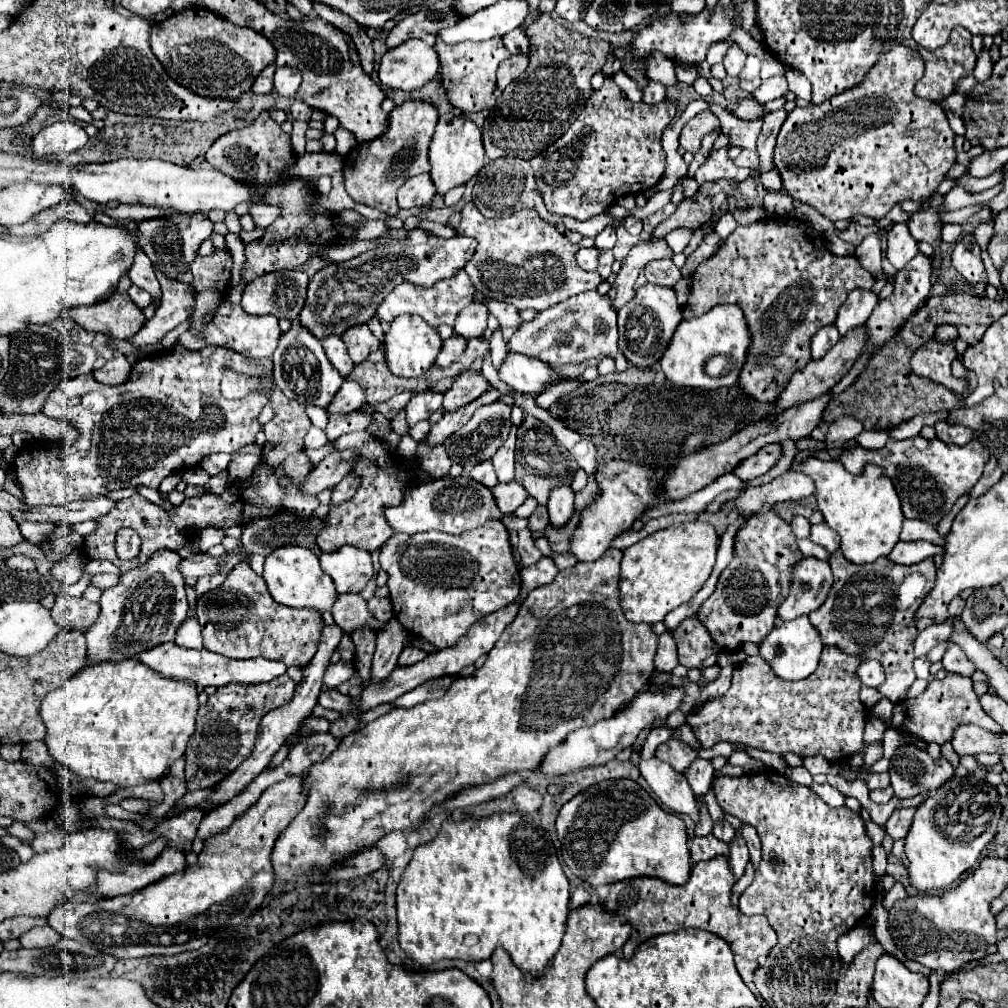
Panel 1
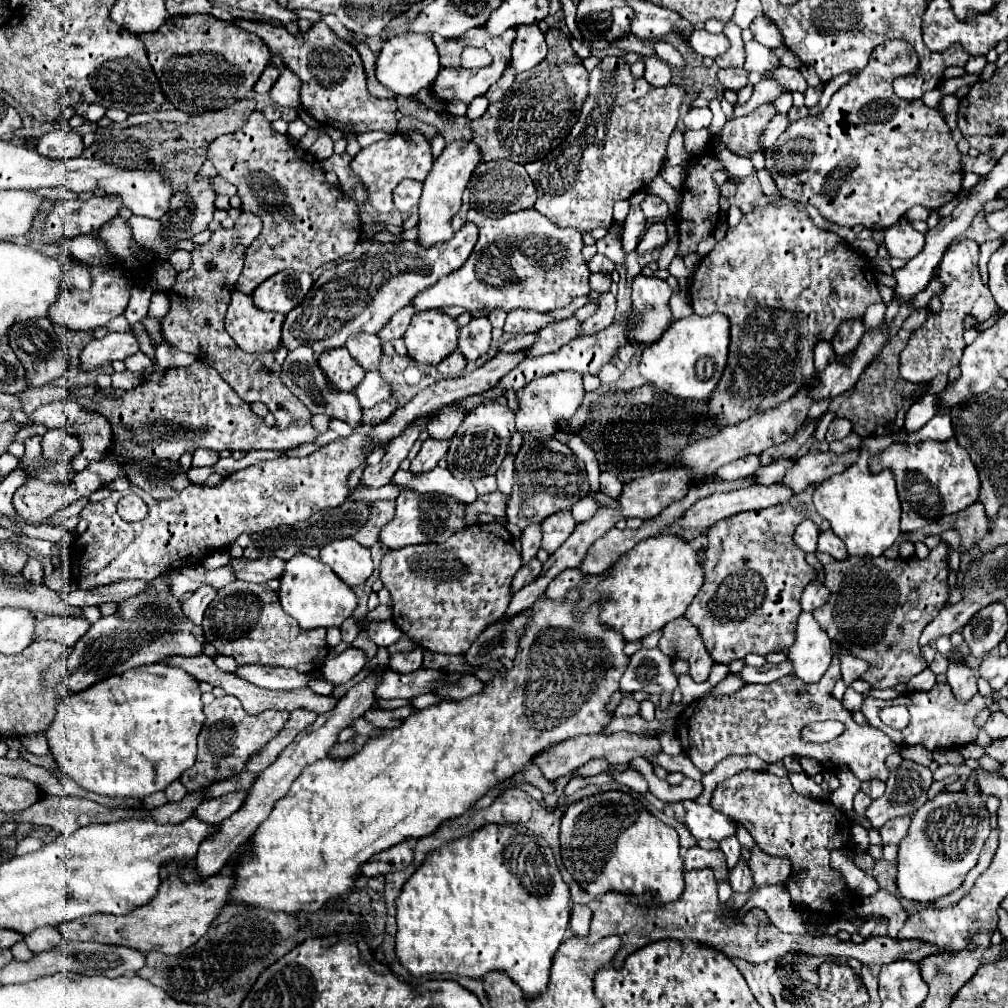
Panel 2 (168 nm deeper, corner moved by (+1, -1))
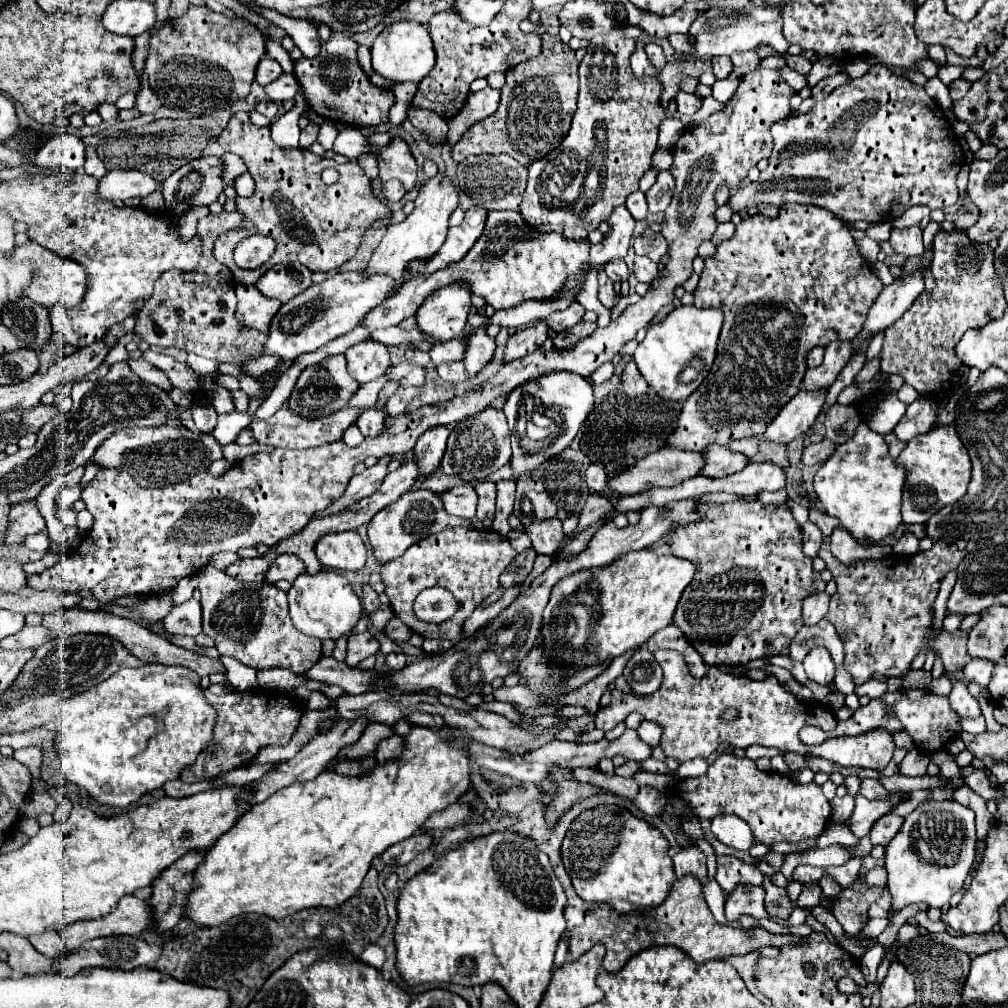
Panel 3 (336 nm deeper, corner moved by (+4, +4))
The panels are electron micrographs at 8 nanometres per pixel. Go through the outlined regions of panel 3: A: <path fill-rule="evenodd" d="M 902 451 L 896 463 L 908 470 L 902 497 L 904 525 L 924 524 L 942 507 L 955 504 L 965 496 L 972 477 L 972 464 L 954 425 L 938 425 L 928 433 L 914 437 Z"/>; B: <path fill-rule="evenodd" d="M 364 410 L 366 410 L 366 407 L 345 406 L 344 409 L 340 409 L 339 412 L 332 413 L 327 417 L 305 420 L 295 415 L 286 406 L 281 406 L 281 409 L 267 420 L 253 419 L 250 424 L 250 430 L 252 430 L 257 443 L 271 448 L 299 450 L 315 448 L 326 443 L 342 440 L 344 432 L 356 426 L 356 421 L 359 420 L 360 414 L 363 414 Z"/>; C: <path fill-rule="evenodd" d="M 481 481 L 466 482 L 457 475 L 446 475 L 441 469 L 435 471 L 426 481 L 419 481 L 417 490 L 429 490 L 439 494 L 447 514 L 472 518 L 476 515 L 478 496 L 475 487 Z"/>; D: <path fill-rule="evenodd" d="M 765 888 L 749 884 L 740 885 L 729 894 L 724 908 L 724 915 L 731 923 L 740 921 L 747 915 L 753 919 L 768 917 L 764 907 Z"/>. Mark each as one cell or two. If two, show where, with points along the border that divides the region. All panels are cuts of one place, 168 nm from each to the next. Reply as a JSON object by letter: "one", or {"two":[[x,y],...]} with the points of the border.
{"A":"one","B":"one","C":{"two":[[473,488],[468,483],[459,484],[439,494]]},"D":"one"}

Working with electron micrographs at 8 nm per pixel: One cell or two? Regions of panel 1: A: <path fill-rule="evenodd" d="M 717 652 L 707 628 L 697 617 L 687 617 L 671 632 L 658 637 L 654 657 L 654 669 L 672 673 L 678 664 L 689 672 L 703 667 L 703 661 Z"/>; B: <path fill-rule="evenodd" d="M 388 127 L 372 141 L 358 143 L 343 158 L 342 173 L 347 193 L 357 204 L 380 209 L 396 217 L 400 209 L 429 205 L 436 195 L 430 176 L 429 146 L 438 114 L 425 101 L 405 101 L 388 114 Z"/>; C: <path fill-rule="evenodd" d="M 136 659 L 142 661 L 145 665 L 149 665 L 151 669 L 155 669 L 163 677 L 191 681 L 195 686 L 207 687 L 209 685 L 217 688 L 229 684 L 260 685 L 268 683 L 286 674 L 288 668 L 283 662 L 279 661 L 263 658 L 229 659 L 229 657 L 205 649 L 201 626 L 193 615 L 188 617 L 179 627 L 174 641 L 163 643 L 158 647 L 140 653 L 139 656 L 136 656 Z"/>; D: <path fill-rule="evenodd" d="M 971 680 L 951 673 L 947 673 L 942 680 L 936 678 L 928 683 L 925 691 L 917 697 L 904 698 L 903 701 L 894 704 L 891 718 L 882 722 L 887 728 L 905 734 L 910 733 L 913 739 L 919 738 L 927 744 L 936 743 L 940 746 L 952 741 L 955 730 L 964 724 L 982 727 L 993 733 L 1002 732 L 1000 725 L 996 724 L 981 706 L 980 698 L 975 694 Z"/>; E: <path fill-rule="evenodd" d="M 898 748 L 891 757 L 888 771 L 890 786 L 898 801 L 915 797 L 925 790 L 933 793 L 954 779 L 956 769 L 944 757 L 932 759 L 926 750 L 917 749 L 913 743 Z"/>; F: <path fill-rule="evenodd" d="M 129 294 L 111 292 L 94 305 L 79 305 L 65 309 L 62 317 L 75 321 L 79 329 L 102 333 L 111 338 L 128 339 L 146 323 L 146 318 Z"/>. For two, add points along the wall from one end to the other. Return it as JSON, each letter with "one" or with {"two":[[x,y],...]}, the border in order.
{"A":{"two":[[670,632],[675,648],[679,663]]},"B":{"two":[[429,174],[423,172],[411,175],[399,186],[395,195],[397,205],[400,208]]},"C":{"two":[[173,641],[189,648],[204,648]]},"D":"one","E":"one","F":"one"}

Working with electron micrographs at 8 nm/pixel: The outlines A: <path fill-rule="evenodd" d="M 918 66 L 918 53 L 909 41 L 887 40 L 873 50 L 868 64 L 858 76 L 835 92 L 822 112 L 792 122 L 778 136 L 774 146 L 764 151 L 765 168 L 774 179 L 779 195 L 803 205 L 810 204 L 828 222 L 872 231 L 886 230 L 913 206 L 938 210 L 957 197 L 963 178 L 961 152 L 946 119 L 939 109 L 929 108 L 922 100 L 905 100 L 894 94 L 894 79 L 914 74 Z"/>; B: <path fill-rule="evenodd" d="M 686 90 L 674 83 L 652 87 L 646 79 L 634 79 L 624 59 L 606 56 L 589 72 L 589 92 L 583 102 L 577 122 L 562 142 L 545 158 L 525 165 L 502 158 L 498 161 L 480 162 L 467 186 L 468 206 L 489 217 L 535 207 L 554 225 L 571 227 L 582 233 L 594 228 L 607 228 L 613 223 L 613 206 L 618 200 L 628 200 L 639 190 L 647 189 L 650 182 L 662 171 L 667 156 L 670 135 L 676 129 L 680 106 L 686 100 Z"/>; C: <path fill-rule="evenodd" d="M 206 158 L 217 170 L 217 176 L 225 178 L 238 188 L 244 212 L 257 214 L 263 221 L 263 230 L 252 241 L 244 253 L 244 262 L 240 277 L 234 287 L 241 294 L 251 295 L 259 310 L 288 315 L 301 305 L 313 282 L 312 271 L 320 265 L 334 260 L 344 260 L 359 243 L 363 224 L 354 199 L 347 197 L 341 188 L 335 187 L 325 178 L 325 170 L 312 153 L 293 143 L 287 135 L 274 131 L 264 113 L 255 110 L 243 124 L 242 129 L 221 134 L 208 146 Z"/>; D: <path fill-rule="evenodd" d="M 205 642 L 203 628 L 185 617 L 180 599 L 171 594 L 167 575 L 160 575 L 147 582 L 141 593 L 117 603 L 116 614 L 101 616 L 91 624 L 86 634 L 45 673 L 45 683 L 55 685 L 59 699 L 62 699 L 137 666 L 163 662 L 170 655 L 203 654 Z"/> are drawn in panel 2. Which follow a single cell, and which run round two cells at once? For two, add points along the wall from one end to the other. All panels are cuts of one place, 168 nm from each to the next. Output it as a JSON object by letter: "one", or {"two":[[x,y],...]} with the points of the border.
{"A":"one","B":{"two":[[524,165],[524,170],[535,187],[535,206]]},"C":{"two":[[309,273],[295,270],[283,270],[275,273],[267,277],[251,295]]},"D":"one"}

